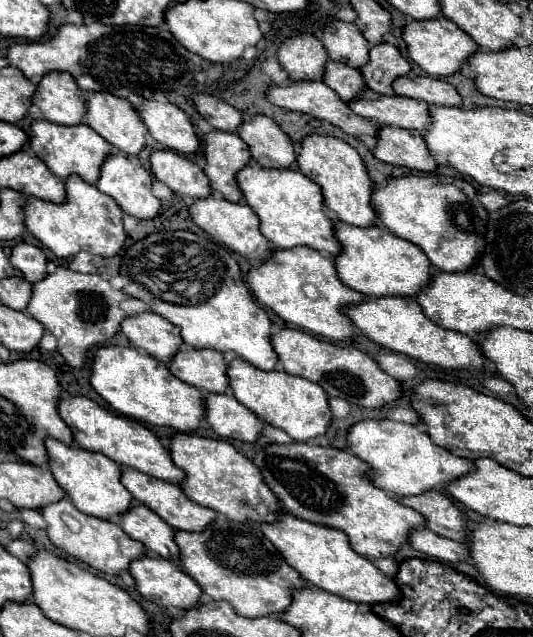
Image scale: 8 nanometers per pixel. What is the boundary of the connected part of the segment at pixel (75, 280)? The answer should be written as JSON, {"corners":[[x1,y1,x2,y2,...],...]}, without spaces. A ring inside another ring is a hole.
{"corners":[[60,266,56,272,46,274,44,280,32,284,32,298,26,312,58,338,58,352,64,360,74,368,82,368,90,350,106,344,106,340,120,330,120,322,126,316,120,310,120,302,124,298,126,294,122,290,114,290,106,278,98,274,72,272]]}

